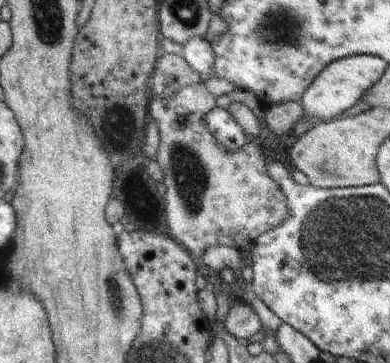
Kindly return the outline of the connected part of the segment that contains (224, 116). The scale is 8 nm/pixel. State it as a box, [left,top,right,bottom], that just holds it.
[205,106,249,150]

